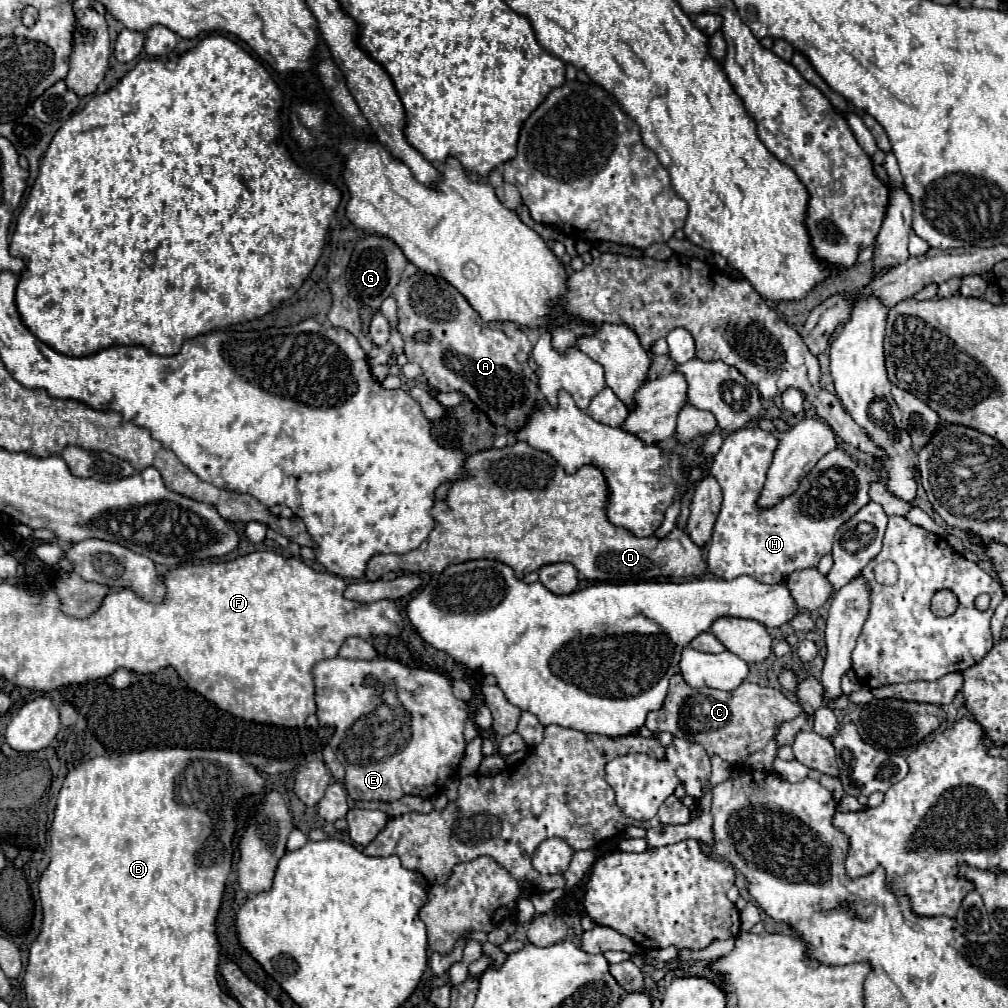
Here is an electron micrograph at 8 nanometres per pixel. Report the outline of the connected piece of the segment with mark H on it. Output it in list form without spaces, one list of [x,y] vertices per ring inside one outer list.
[[[744,427],[726,435],[710,467],[710,473],[722,487],[722,509],[714,525],[714,541],[710,539],[708,543],[706,561],[708,571],[720,579],[750,575],[762,583],[782,583],[786,575],[798,569],[816,567],[832,551],[838,527],[870,501],[870,483],[882,481],[880,465],[866,465],[844,449],[834,449],[814,465],[794,495],[784,497],[772,507],[760,507],[758,497],[776,447],[778,439],[774,433]]]

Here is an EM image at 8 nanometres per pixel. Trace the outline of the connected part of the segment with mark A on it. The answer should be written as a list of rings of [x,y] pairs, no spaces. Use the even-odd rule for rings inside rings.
[[[416,271],[412,277],[402,279],[398,287],[392,291],[392,297],[398,303],[398,319],[400,319],[398,331],[406,343],[404,355],[408,357],[408,361],[414,361],[422,367],[428,385],[442,393],[454,389],[462,391],[476,407],[480,407],[490,417],[498,433],[518,431],[522,423],[526,423],[526,417],[534,411],[534,405],[540,399],[536,373],[528,365],[532,343],[528,341],[526,333],[520,331],[516,323],[510,321],[492,321],[492,323],[482,321],[482,317],[472,309],[472,305],[464,299],[464,295],[456,287],[452,287],[446,279],[424,271]],[[422,329],[428,329],[432,333],[432,343],[416,343],[412,339],[412,335]]]

